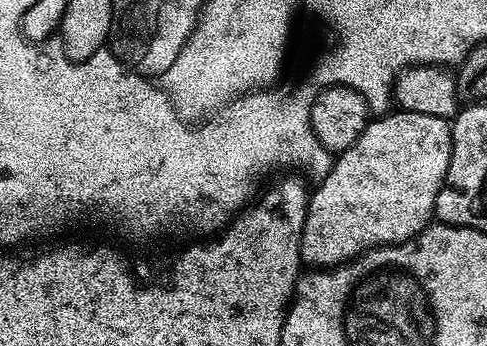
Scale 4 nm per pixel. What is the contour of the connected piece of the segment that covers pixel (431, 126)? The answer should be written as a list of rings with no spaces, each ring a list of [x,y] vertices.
[[[394,112],[371,120],[364,132],[355,139],[354,144],[341,150],[339,157],[342,158],[339,161],[337,158],[331,164],[330,172],[319,180],[322,182],[319,183],[318,190],[309,194],[300,246],[301,260],[310,264],[307,266],[341,265],[361,257],[369,249],[409,241],[431,224],[436,195],[442,189],[450,166],[452,129],[444,117]]]

